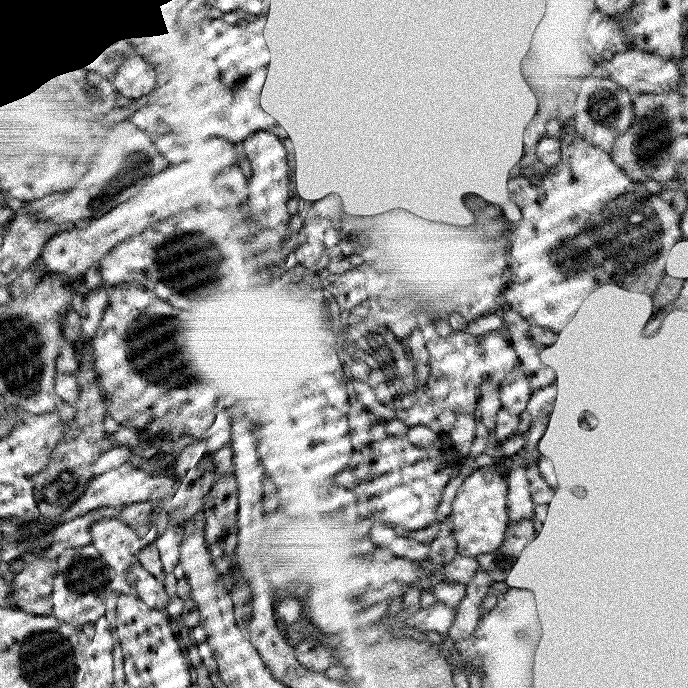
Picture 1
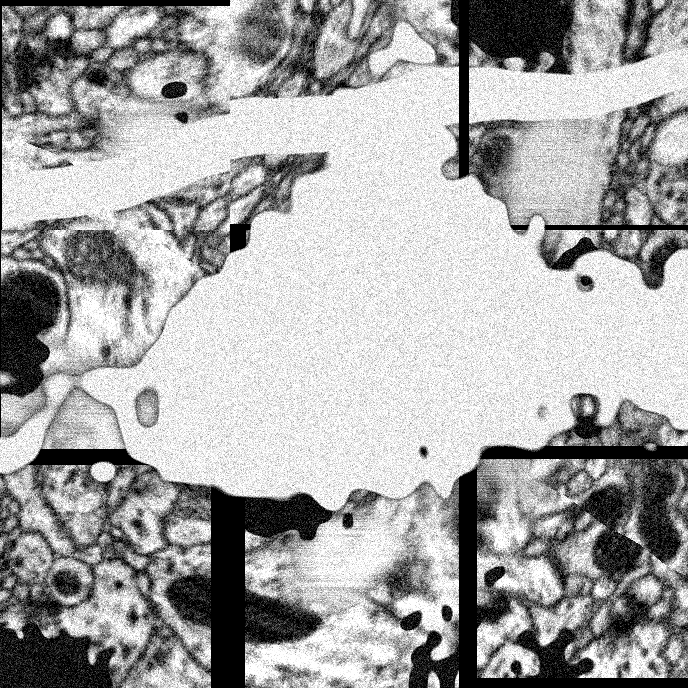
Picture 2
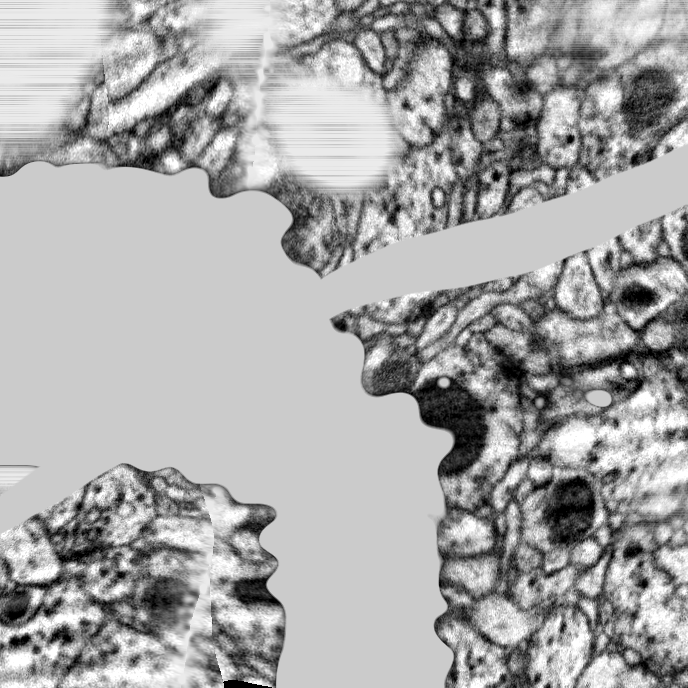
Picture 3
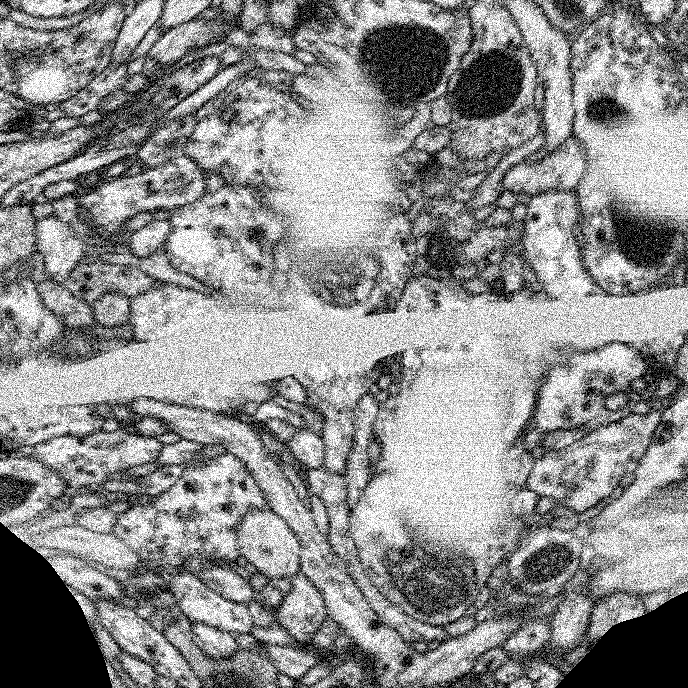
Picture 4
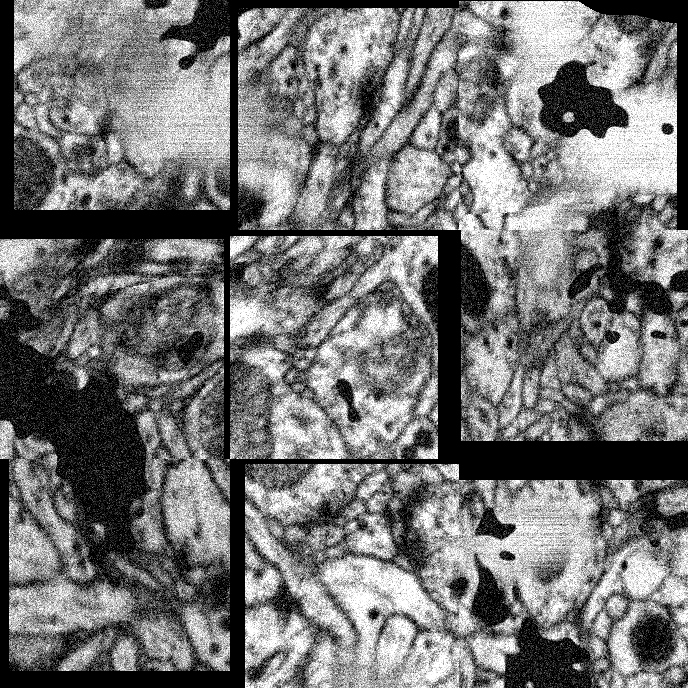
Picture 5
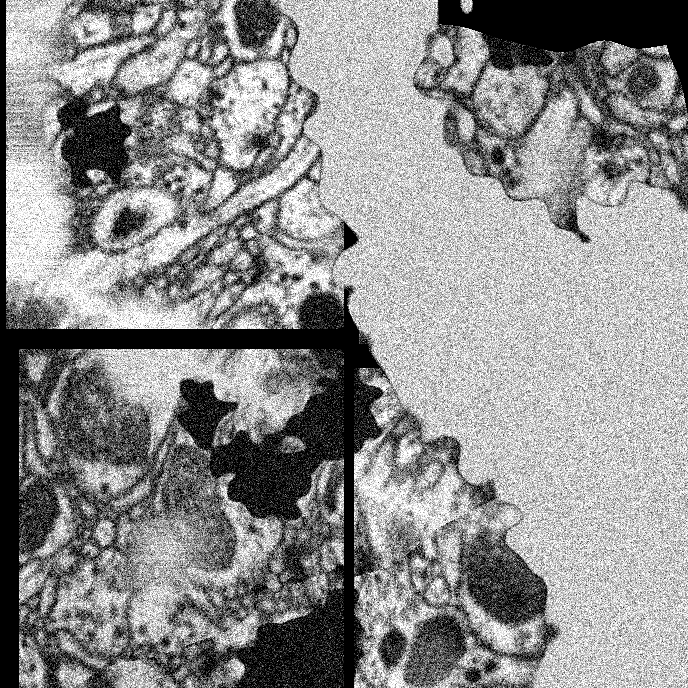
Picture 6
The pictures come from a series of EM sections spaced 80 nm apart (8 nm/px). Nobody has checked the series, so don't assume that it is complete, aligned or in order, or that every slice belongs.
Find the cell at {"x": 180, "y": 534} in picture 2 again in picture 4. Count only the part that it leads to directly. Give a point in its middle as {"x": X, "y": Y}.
{"x": 552, "y": 221}

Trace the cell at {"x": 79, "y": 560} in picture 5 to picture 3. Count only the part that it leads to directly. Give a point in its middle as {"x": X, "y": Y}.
{"x": 0, "y": 678}

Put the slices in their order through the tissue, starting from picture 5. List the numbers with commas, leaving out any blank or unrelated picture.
5, 6, 3, 4, 1, 2

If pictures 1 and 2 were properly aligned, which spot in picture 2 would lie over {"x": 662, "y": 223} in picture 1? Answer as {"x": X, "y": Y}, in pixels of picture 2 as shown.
{"x": 67, "y": 239}

